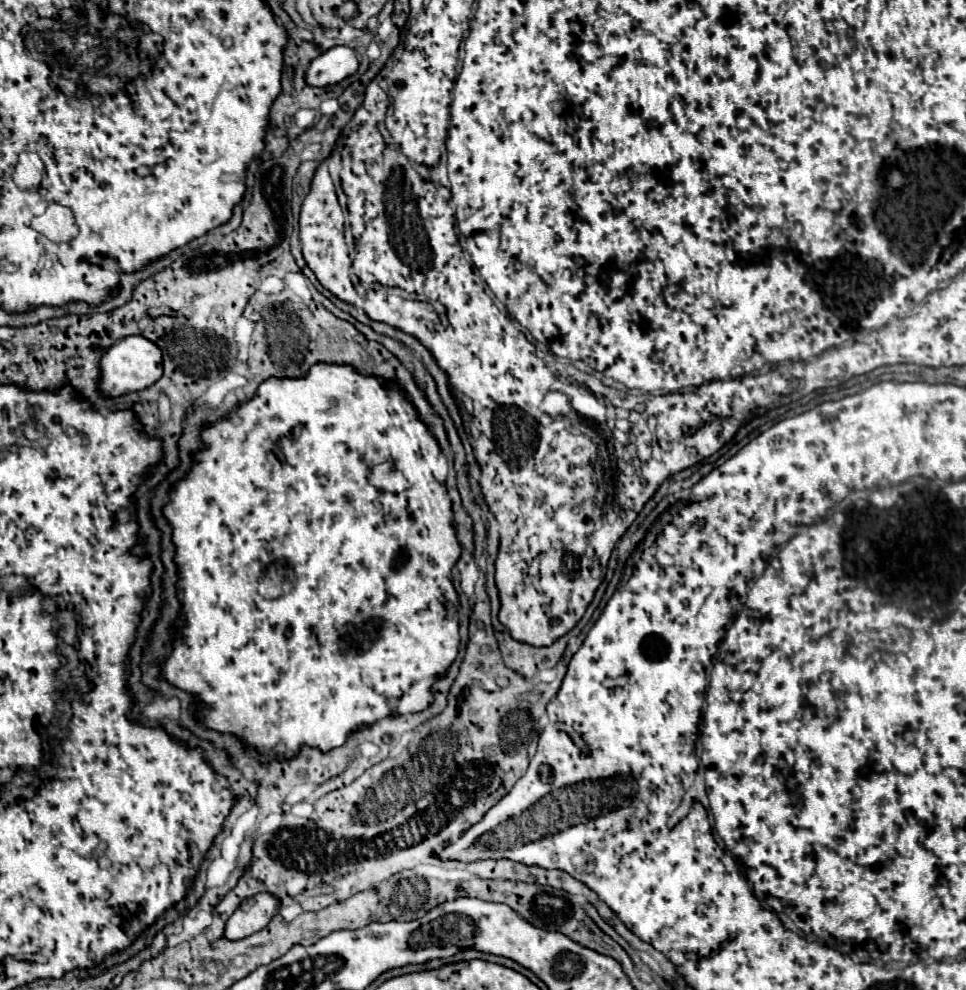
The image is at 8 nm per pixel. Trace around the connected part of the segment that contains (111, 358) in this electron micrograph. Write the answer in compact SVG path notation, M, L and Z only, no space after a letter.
M127 336L125 340L119 340L105 352L101 358L101 392L105 396L121 396L137 390L145 390L151 384L155 384L161 378L161 348L153 344L151 340L145 340L143 336Z

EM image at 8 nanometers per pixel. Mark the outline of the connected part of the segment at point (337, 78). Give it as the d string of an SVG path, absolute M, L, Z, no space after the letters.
M333 46L317 60L307 70L307 84L313 86L331 86L339 84L347 76L355 74L359 68L359 62L349 46Z

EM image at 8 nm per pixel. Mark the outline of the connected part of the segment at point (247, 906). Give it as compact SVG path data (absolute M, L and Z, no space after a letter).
M269 892L247 898L235 910L235 914L227 920L225 938L239 940L239 938L251 936L253 932L259 932L273 920L273 916L279 912L279 906L281 906L281 902Z

